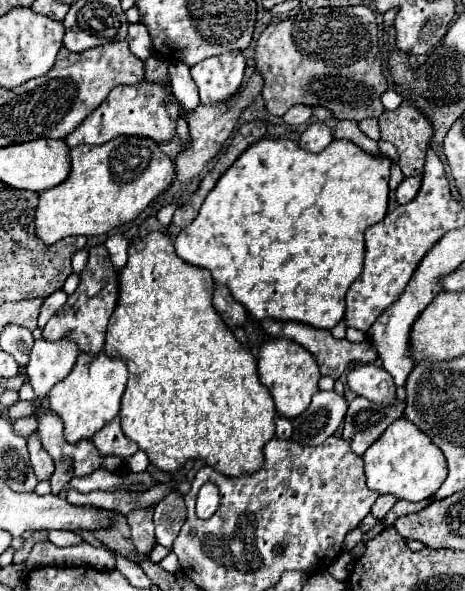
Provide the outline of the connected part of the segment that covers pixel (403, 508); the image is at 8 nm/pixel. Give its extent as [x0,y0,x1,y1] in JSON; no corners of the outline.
[384,500,432,526]

